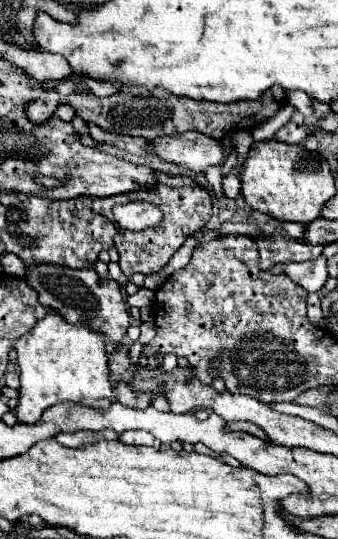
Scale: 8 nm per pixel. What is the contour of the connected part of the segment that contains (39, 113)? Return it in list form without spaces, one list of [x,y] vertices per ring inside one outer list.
[[[52,90],[52,94],[50,94],[48,100],[44,100],[44,102],[42,102],[42,100],[32,102],[32,104],[26,108],[30,122],[34,122],[34,124],[46,124],[46,122],[54,116],[56,108],[58,108],[62,102],[64,102],[64,98],[62,98],[58,92],[54,92],[54,90]]]

